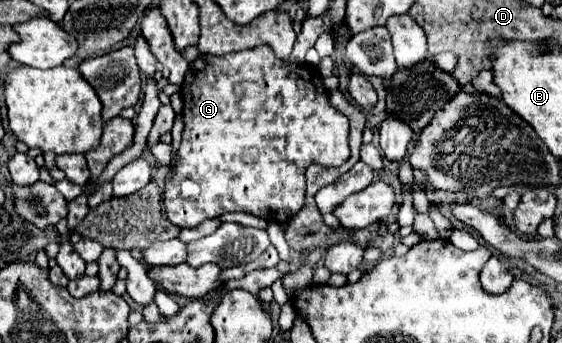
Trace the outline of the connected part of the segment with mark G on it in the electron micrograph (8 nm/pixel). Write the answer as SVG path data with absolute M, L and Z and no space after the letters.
M266 45L262 47L254 47L254 49L246 49L246 51L238 51L232 55L224 55L224 57L216 57L216 55L200 55L200 61L194 61L192 67L186 73L186 79L182 83L182 99L184 99L184 133L182 133L182 145L178 149L178 163L176 167L170 171L170 175L166 177L166 189L164 189L164 207L166 207L166 215L168 219L178 225L178 227L196 227L198 223L202 223L204 219L212 219L212 217L220 217L222 213L228 211L244 211L244 213L252 213L258 215L262 219L268 221L278 221L278 217L284 213L286 217L298 213L304 205L304 193L306 193L306 169L312 163L320 163L322 167L340 167L342 163L348 161L350 157L350 149L348 149L348 119L338 113L330 101L328 101L328 93L322 85L320 73L314 67L306 67L306 65L290 65L284 67L282 61L274 55L274 51Z

